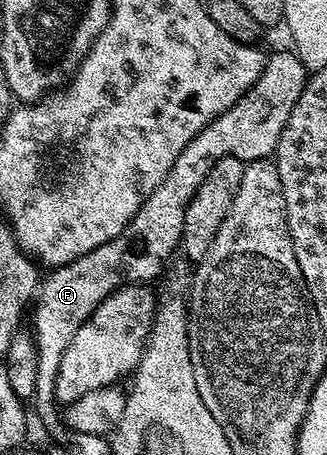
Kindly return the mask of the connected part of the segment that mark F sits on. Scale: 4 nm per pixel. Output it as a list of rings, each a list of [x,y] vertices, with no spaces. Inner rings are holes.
[[[294,51],[268,55],[257,82],[249,86],[246,96],[229,106],[225,114],[213,118],[213,122],[202,128],[189,146],[177,154],[173,166],[169,166],[169,174],[161,178],[161,186],[141,202],[141,210],[129,218],[129,226],[125,226],[117,238],[109,238],[105,246],[97,246],[97,250],[81,254],[81,258],[65,266],[50,269],[42,277],[33,300],[29,328],[35,337],[37,350],[37,390],[33,397],[35,416],[49,435],[62,437],[65,432],[60,405],[55,403],[55,387],[61,354],[65,354],[69,342],[73,342],[73,334],[81,330],[89,314],[93,314],[109,294],[124,284],[152,282],[159,275],[164,275],[163,263],[167,255],[181,245],[185,210],[189,210],[189,202],[193,202],[197,186],[205,182],[205,174],[213,170],[213,162],[221,162],[221,158],[230,156],[244,162],[274,157],[277,142],[281,142],[281,130],[285,130],[285,122],[289,122],[289,114],[293,114],[293,106],[297,106],[297,98],[301,98],[301,90],[305,90],[308,75],[303,59]]]

